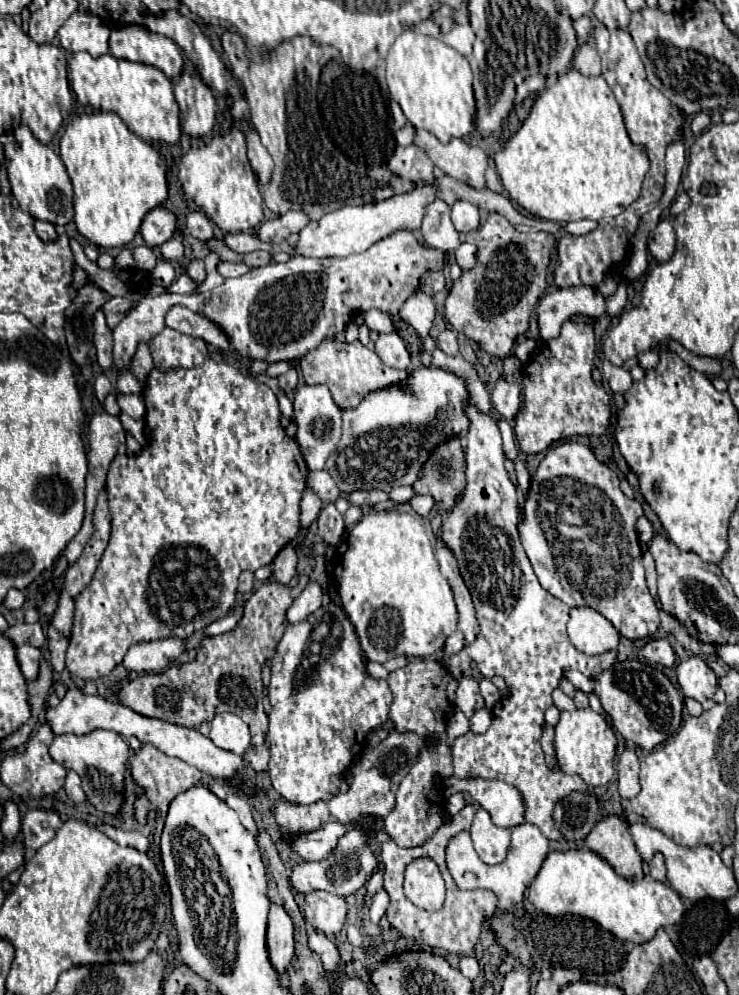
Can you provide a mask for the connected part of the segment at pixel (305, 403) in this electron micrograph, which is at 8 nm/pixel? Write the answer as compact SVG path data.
M299 386L293 398L293 416L299 424L297 444L309 470L323 470L327 456L335 450L341 438L341 408L333 402L327 386Z

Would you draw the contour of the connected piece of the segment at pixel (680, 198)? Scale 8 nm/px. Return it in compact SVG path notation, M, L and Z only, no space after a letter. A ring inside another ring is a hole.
M681 192L681 194L677 194L677 198L671 204L671 216L679 216L687 208L689 208L689 196L685 192Z

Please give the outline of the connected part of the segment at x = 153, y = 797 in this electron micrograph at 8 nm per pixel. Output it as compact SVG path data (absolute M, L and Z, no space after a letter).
M143 744L143 748L135 754L133 762L131 762L131 776L133 776L133 782L143 790L143 794L135 800L133 804L133 812L135 812L135 820L145 826L149 822L149 814L151 812L161 812L161 814L167 814L167 806L171 804L171 800L189 790L191 786L197 786L201 784L201 778L203 778L203 772L199 772L197 768L185 764L183 760L179 758L169 758L167 754L161 754L155 746L151 744Z

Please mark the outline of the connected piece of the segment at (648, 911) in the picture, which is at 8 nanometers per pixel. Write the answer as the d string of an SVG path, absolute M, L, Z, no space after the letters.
M589 848L549 852L537 878L529 886L529 900L543 914L577 914L601 924L619 940L629 940L633 944L649 942L659 926L675 926L685 914L683 896L671 886L653 880L649 874L633 880L623 878L613 870L613 866L609 866L609 862Z

